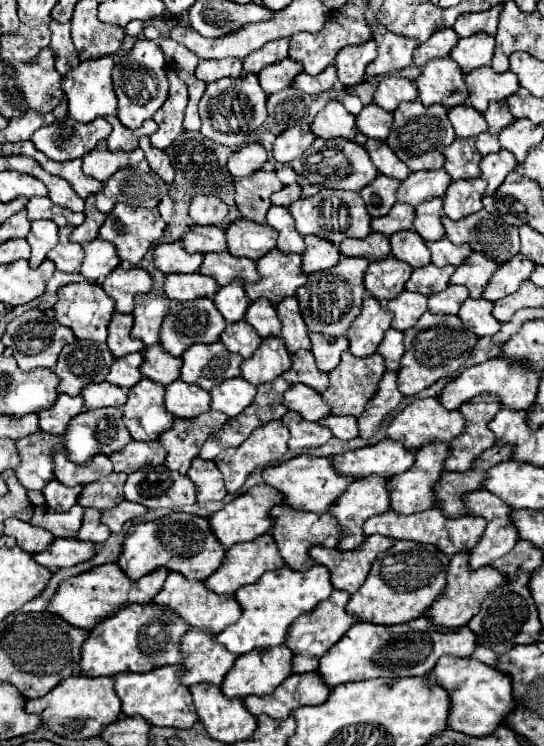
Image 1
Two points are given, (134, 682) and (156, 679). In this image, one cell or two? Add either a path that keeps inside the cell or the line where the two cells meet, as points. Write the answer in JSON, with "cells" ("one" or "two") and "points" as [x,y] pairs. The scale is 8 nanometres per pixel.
{"cells":"one","points":[[145,680]]}

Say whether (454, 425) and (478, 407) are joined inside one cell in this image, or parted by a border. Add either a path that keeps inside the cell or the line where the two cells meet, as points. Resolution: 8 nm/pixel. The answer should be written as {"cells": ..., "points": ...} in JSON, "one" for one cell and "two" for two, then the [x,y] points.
{"cells":"two","points":[[448,444],[450,443],[450,441],[452,441],[452,439],[459,437],[466,430],[465,417],[462,417],[462,414],[458,410]]}

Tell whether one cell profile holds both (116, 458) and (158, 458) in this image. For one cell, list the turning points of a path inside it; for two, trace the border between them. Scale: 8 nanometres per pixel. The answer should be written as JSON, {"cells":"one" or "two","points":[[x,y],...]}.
{"cells":"one","points":[[137,459]]}

